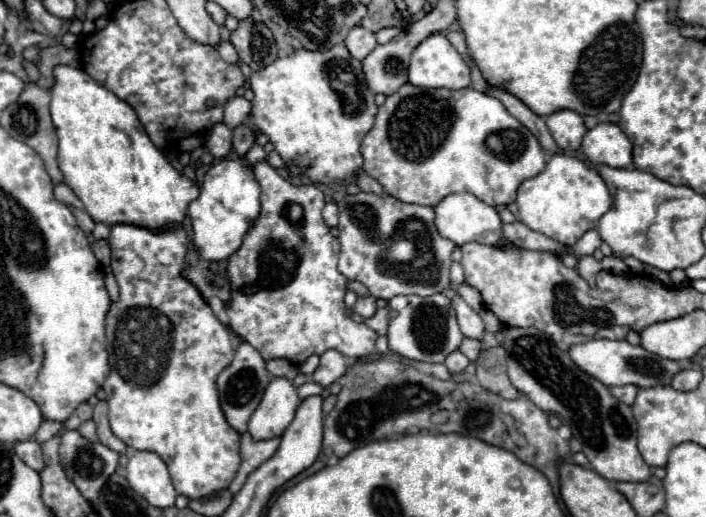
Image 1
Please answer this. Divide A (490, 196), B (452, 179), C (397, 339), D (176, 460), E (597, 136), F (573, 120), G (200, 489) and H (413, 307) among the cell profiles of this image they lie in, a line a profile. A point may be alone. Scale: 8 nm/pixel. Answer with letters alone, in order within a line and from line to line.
A B
C H
D G
E
F

